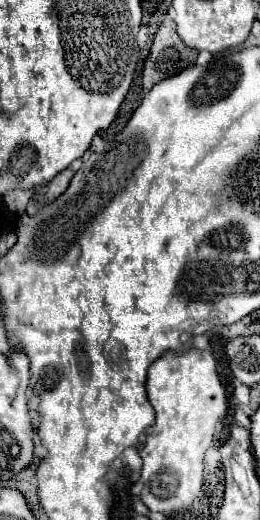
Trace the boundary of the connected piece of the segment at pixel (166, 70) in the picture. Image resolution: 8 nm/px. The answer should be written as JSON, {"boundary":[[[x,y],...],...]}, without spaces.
{"boundary":[[[163,22],[155,34],[149,58],[143,70],[143,90],[179,74],[197,62],[197,50],[185,46],[175,30],[175,22]]]}

